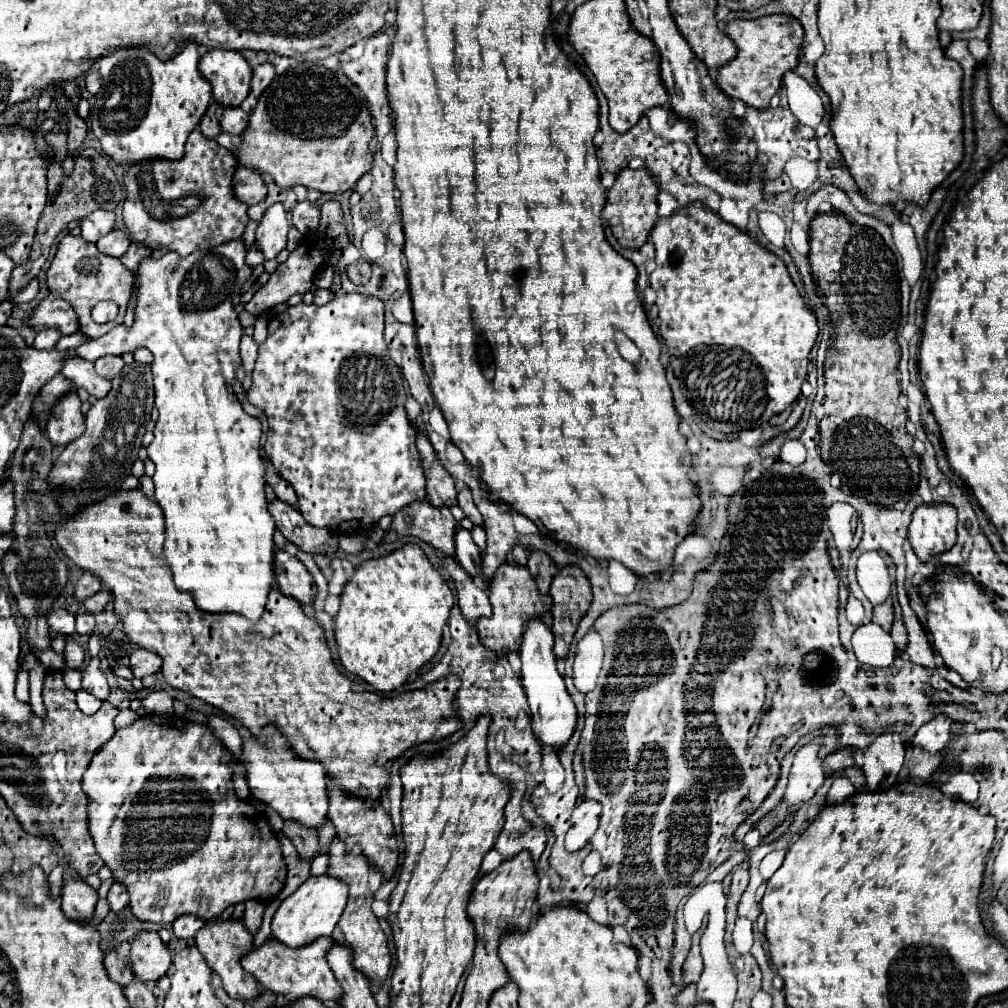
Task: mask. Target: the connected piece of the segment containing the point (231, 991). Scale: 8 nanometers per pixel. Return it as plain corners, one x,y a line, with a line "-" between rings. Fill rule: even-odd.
210,920
196,934
196,948
202,952
208,966
222,978
222,988
228,992
230,998
250,1002
250,1000
256,1000
262,994
262,988
258,986
258,980
254,980
254,976
250,976
240,966
242,952
250,952
250,948
254,948
254,936
244,928
242,920
226,920
226,922

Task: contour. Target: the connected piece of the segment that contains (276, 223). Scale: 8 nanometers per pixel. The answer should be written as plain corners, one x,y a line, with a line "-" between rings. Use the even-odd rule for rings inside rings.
274,204
266,210
256,230
256,246
264,252
266,260
276,258
286,248
288,234
288,212
282,204

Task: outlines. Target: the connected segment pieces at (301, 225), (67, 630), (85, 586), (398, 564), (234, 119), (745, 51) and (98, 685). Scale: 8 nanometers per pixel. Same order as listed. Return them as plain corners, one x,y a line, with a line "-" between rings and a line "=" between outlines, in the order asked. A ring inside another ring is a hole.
298,202
292,210
292,222
302,236
316,232
320,224
320,206
314,206
310,202
=
52,610
48,616
48,626
62,636
74,636
76,628
74,628
74,614
70,614
68,610
=
84,572
82,578
80,578
78,584
76,584
76,598
78,598
80,602
84,602
88,596
92,596
92,594
96,594
96,592
100,592
100,590
102,590
102,582
100,582
94,574
=
406,544
404,548
374,560
362,562
342,592
342,606
336,616
336,644
342,666
358,674
380,692
398,690
412,672
428,664
438,652
442,630
450,618
454,606
454,594
442,574
430,564
424,550
418,544
=
224,108
220,126
224,132
228,132
232,136
240,136
248,126
248,114
242,108
=
774,14
756,20
730,20
726,24
726,34
736,44
736,58
718,68
716,84
730,98
742,100
746,106
764,110
770,106
772,96
782,86
782,76
794,70
798,64
798,54
802,48
804,30
792,16
=
96,658
88,662
88,666
84,668
82,676
84,676
84,690
86,690
86,692
90,692
92,696
96,696
96,698
102,700
102,702
108,700
110,686
108,686
108,682
106,682
106,676
100,672

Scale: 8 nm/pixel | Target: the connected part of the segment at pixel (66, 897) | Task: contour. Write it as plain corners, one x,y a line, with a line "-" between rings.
64,878
62,882
62,912
72,920
86,920
92,916
98,894
84,882
76,878

